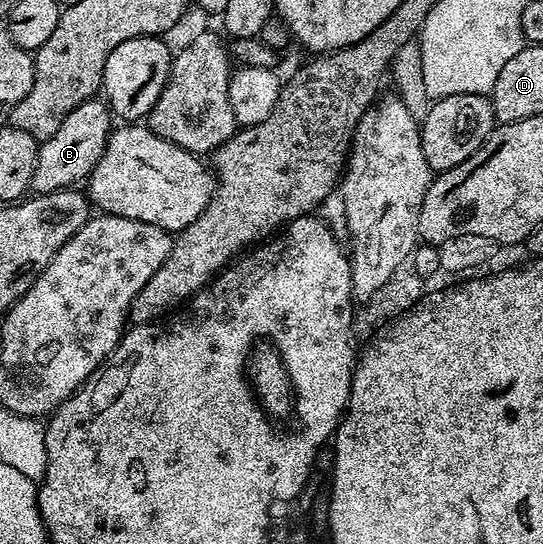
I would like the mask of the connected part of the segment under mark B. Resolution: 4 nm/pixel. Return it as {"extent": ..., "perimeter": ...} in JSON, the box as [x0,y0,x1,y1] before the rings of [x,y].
{"extent":[31,98,113,195],"perimeter":[[[102,98],[87,99],[73,113],[61,121],[61,129],[53,137],[42,140],[37,153],[37,169],[33,169],[31,191],[36,195],[48,195],[54,191],[65,191],[82,184],[90,175],[101,153],[105,153],[107,139],[113,130],[110,107]]]}

